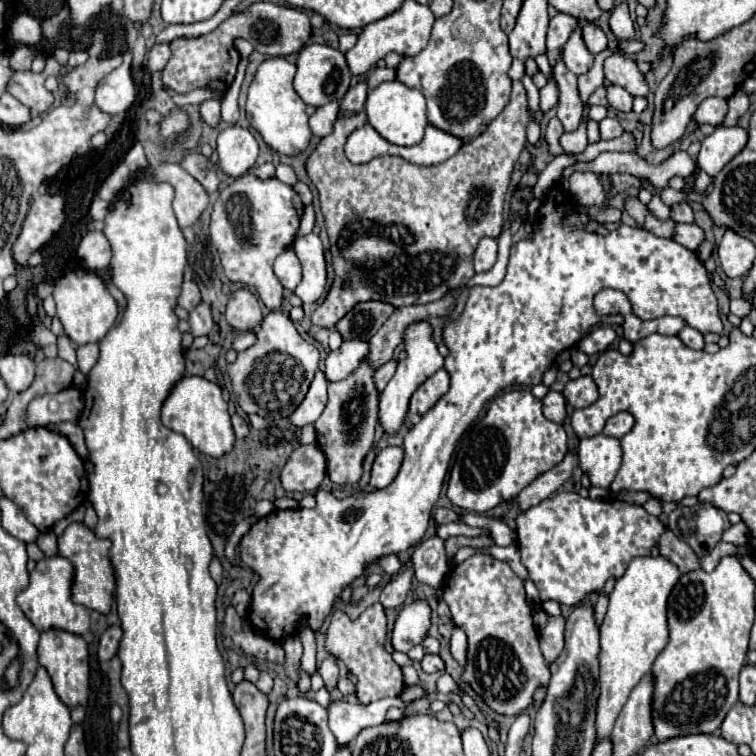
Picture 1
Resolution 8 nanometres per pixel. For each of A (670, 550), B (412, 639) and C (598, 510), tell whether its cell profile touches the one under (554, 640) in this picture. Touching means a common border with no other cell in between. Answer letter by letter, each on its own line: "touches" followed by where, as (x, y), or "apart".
A: apart
B: apart
C: touches (554, 600)

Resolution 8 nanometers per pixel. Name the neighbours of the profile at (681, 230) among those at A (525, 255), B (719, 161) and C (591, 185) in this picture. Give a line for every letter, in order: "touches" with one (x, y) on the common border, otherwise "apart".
A: touches (683, 246)
B: apart
C: apart

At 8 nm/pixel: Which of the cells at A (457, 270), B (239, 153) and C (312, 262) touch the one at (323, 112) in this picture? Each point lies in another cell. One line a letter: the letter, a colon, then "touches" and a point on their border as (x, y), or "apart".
A: touches (333, 126)
B: apart
C: apart

